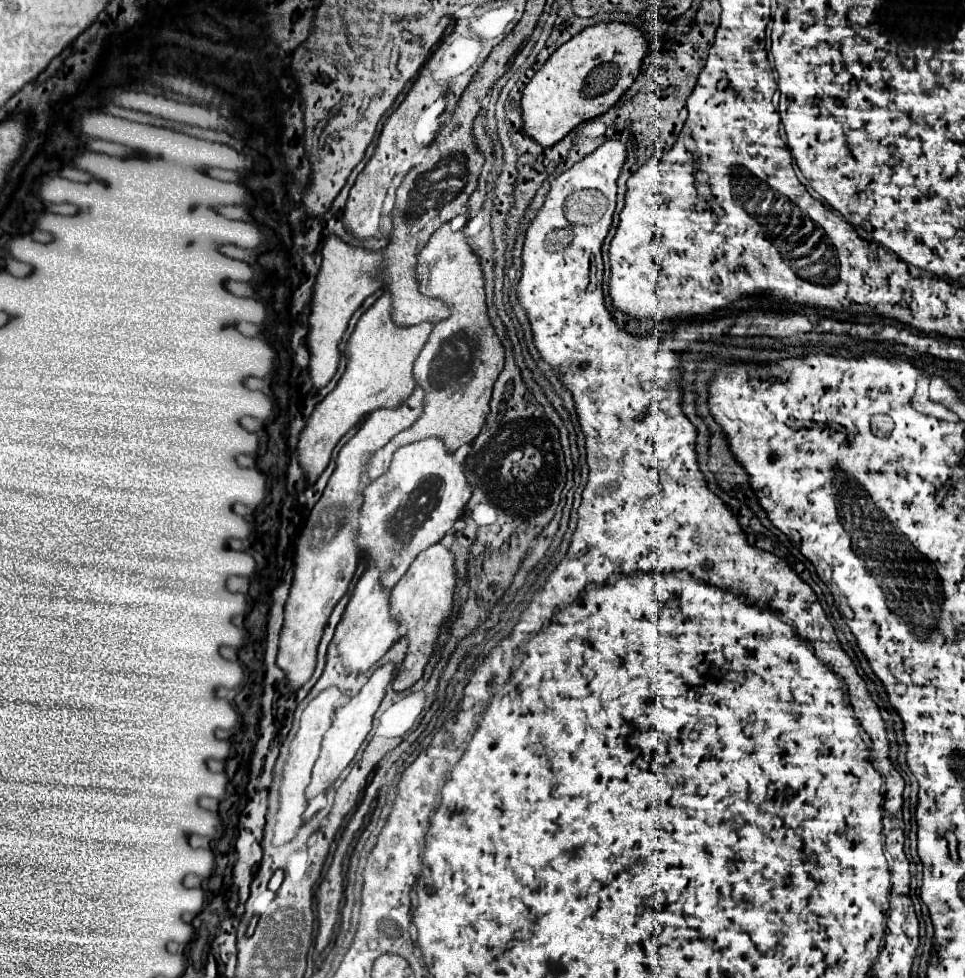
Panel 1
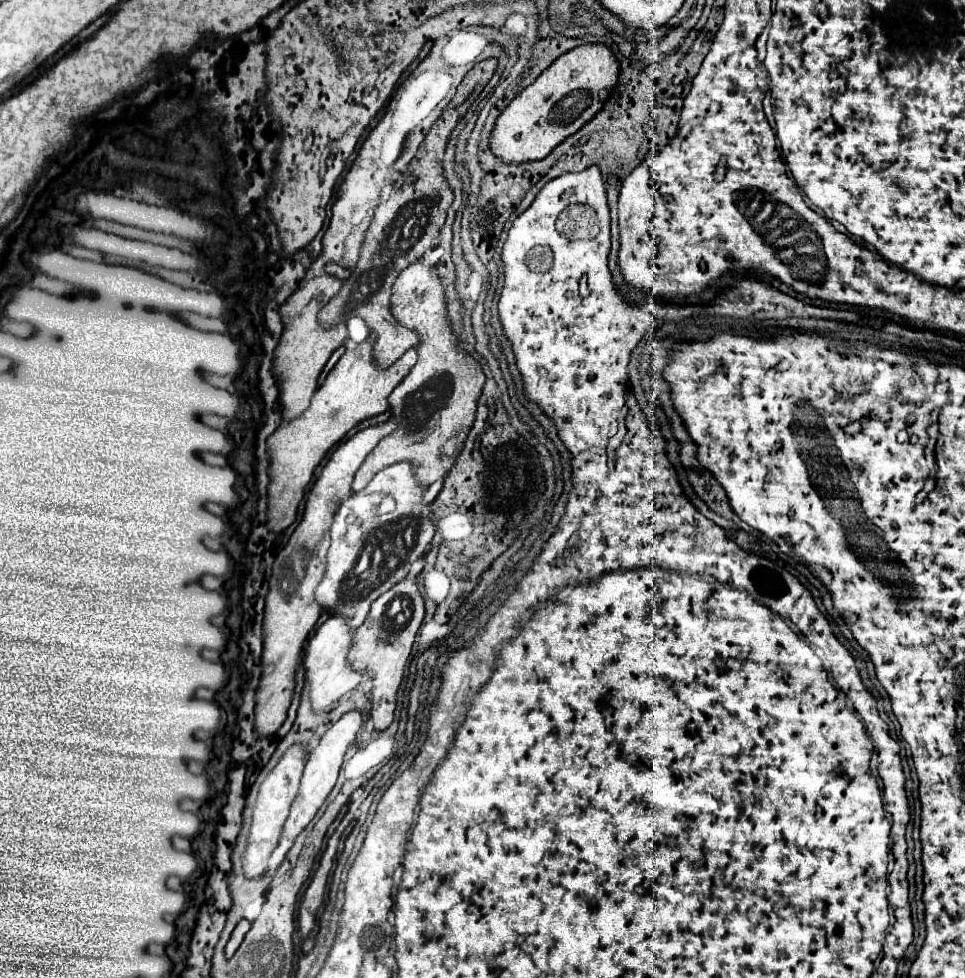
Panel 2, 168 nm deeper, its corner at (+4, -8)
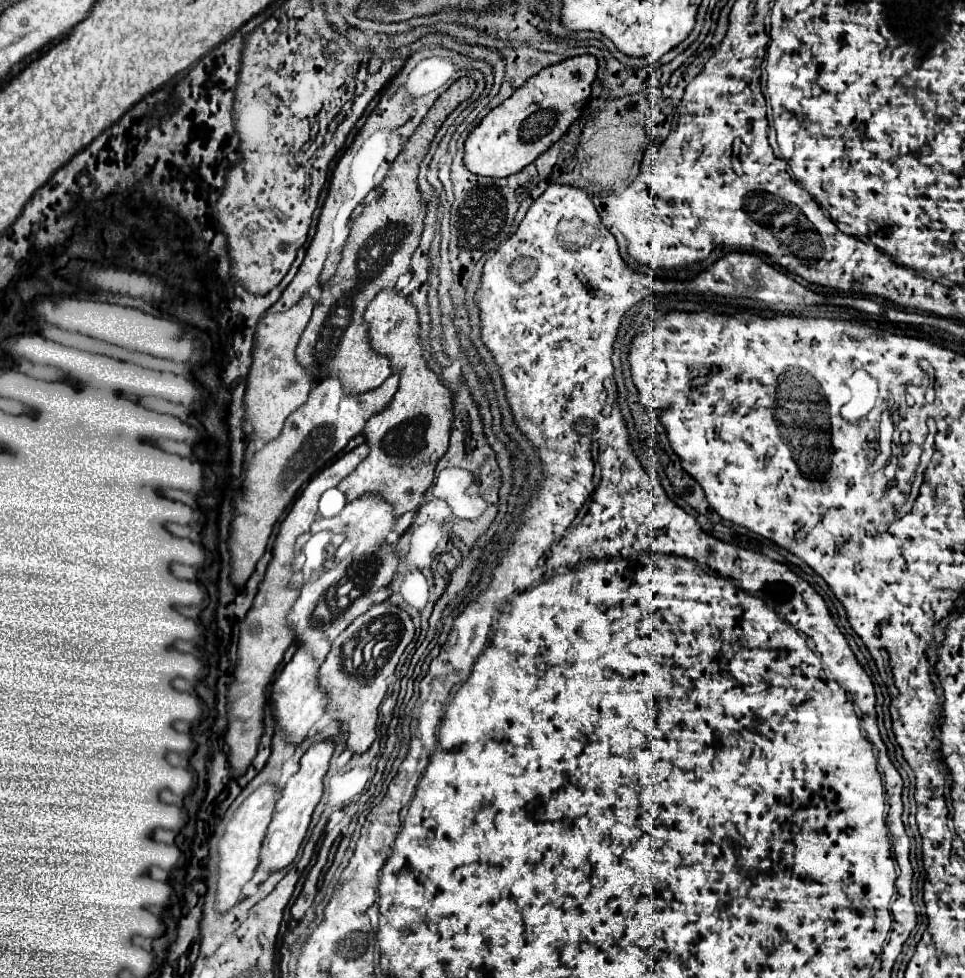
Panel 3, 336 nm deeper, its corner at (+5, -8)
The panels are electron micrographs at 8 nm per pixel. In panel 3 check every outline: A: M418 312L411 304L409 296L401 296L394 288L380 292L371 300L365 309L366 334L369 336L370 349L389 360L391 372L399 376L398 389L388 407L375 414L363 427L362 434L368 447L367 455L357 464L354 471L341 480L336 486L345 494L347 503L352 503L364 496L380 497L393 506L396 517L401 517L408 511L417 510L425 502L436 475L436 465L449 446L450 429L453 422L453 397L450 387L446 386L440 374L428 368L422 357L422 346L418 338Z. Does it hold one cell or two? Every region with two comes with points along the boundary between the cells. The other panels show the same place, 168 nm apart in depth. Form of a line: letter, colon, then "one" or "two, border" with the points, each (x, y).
A: one

